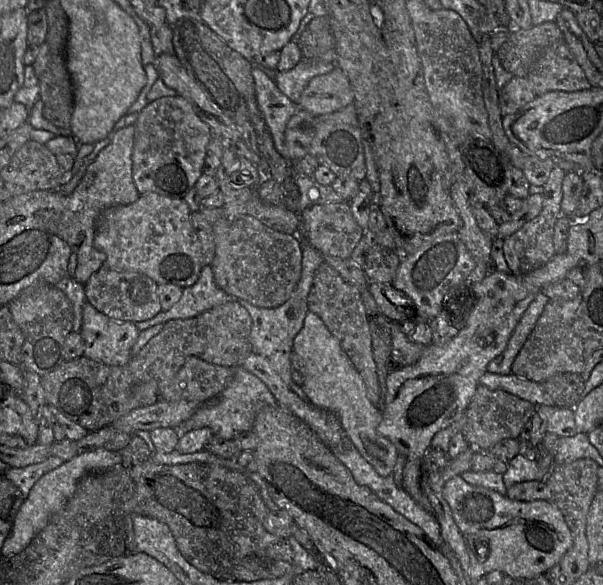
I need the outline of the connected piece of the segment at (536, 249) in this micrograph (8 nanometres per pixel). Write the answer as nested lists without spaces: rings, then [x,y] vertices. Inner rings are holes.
[[[558,164],[552,169],[548,181],[542,188],[544,196],[543,209],[540,214],[526,222],[518,231],[503,240],[503,255],[513,275],[525,275],[547,263],[557,254],[553,239],[554,226],[562,215],[561,203],[563,198],[563,182],[567,174]]]

